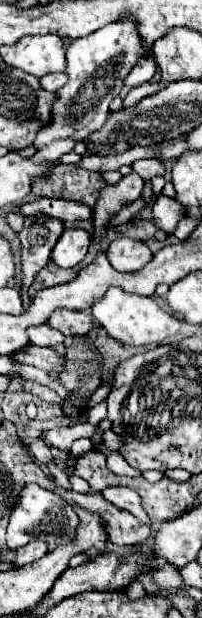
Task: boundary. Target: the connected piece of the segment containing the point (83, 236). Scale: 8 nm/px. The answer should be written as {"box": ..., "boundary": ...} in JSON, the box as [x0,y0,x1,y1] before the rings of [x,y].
{"box":[51,224,91,268],"boundary":[[[65,224],[65,232],[55,244],[51,258],[61,268],[73,268],[85,258],[89,244],[91,244],[91,232],[75,228],[73,224]]]}

